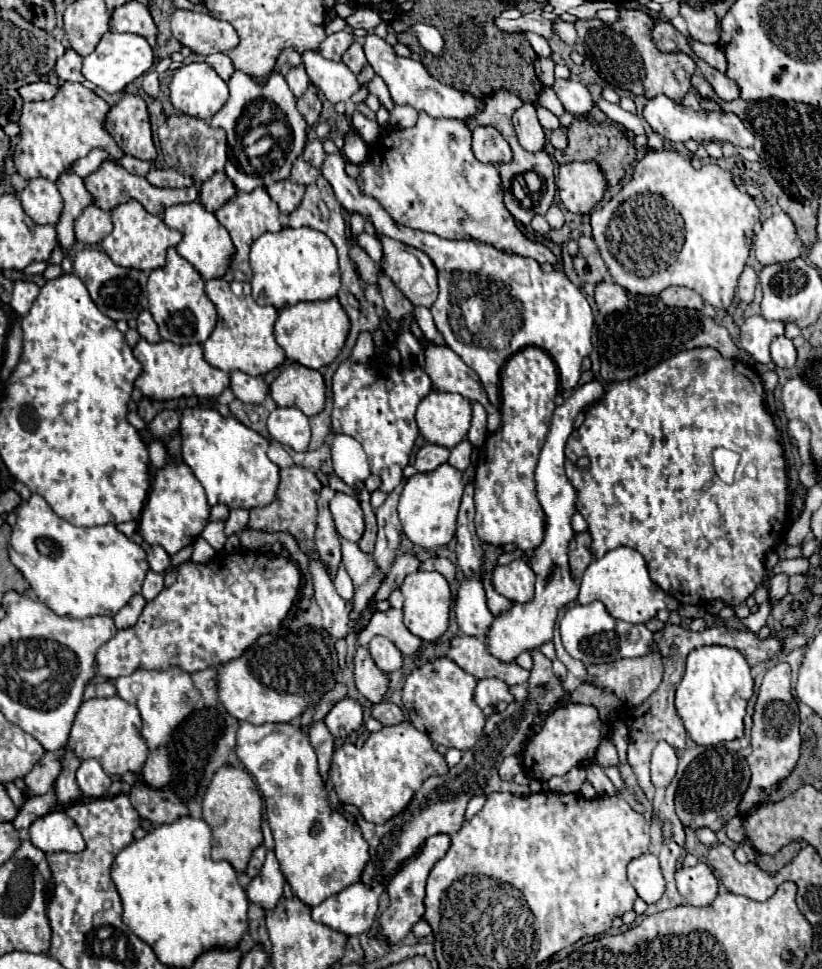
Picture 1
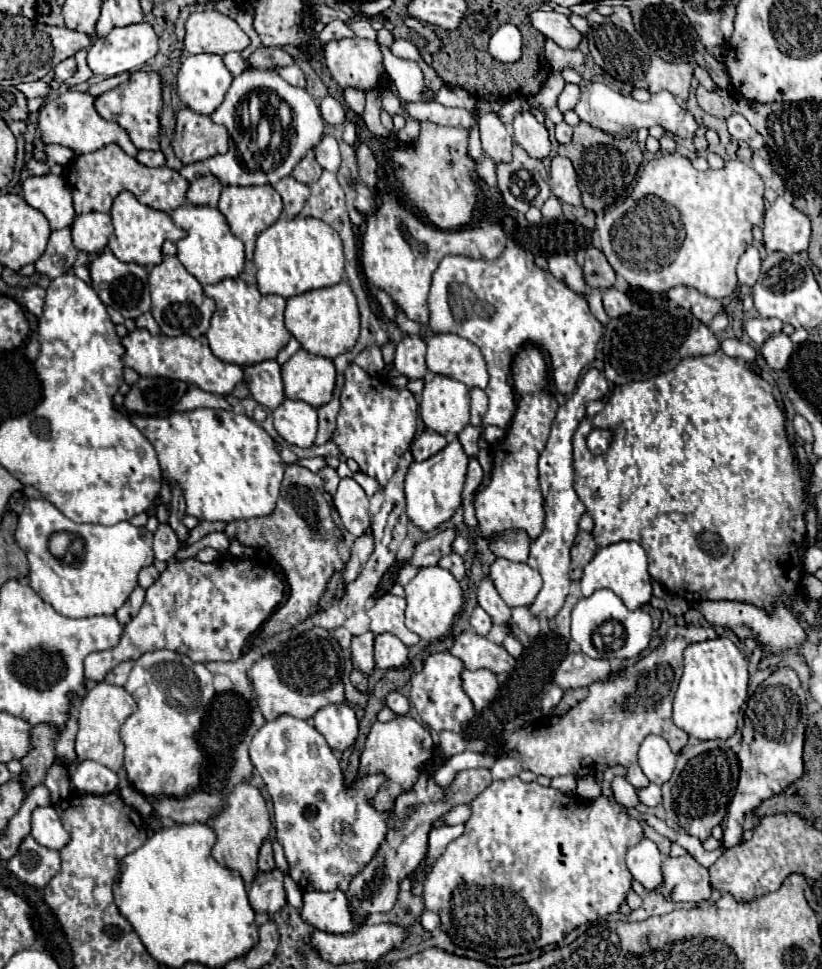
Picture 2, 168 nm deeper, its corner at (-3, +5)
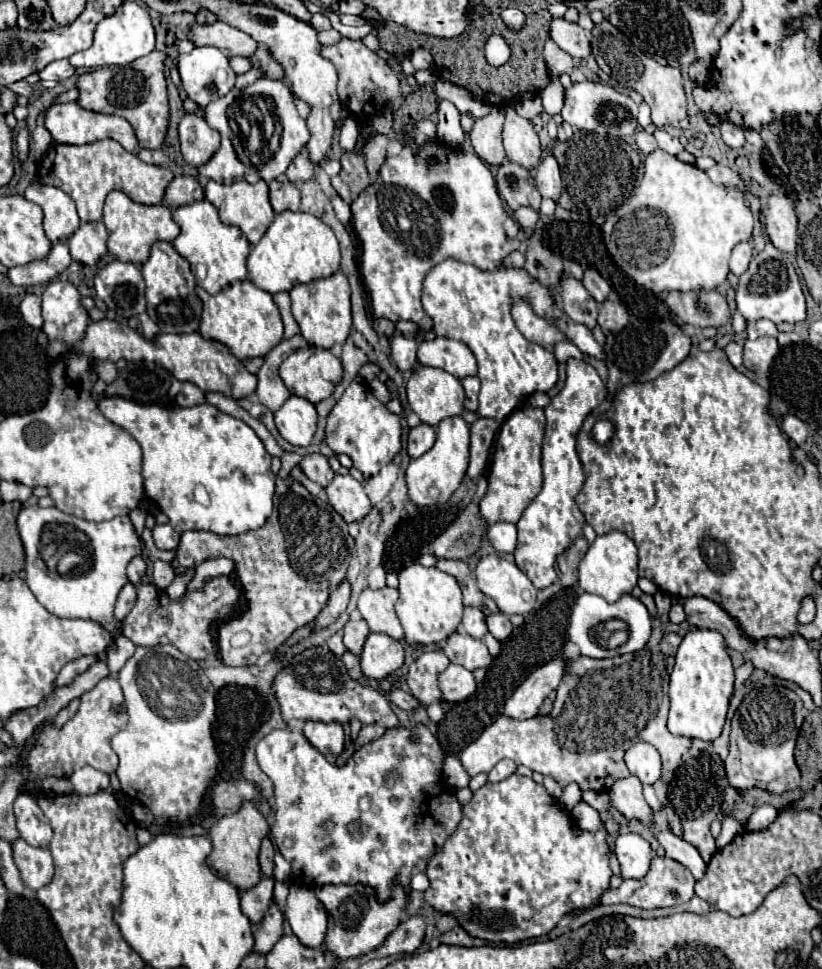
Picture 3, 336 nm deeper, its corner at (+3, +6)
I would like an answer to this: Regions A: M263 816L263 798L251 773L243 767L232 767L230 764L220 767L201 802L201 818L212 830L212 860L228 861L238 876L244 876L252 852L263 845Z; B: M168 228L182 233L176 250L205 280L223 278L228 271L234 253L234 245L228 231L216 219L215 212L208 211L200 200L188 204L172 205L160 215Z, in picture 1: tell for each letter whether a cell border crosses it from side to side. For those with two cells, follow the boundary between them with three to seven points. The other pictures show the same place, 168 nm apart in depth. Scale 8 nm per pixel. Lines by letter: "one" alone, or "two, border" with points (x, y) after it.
A: one
B: one

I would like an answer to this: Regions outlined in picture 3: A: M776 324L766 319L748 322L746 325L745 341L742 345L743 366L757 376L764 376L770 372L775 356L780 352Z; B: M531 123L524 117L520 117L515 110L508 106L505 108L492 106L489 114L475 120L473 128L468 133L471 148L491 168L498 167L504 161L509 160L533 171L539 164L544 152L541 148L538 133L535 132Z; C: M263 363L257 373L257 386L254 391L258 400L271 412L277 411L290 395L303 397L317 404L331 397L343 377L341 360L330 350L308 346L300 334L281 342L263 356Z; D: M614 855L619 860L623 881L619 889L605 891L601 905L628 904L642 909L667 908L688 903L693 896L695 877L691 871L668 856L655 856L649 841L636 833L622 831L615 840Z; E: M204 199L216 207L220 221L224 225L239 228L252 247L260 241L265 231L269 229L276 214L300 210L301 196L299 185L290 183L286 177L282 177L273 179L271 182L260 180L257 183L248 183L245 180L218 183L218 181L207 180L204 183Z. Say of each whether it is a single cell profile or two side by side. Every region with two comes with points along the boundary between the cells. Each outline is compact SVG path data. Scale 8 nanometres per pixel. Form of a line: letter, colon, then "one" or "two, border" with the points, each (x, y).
A: two, border (777, 338), (761, 335), (754, 339), (745, 339)
B: two, border (505, 108), (501, 141), (506, 159)
C: two, border (308, 346), (297, 347), (278, 366), (278, 376), (292, 394)
D: two, border (654, 854), (650, 860), (648, 870), (641, 878), (623, 879)
E: two, border (268, 182), (268, 198), (275, 214)

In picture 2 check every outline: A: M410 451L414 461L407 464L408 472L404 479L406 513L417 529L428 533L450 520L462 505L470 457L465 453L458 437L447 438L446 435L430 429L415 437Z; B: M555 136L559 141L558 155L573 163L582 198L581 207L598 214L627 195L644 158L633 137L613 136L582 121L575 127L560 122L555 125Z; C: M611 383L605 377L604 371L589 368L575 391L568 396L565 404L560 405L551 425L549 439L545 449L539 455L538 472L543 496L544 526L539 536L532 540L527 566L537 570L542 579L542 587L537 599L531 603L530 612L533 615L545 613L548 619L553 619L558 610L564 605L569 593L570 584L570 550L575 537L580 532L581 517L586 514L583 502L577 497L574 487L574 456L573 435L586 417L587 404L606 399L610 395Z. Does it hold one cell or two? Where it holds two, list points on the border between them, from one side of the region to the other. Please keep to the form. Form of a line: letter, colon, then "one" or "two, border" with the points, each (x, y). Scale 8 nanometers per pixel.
A: two, border (449, 438), (446, 444), (434, 454), (420, 461), (413, 461)
B: two, border (574, 127), (570, 142), (559, 145)
C: one

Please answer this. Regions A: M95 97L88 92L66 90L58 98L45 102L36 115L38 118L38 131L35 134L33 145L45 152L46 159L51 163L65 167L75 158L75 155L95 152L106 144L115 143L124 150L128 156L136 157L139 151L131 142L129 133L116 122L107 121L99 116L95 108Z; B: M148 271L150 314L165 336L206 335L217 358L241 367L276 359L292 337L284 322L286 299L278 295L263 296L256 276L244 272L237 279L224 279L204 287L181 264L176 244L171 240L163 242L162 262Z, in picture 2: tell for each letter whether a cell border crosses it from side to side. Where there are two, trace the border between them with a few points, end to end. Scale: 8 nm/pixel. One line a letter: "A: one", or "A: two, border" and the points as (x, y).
A: two, border (38, 132), (39, 137), (45, 143), (59, 143), (68, 147), (75, 154)
B: two, border (204, 287), (203, 292), (215, 306), (206, 334)

